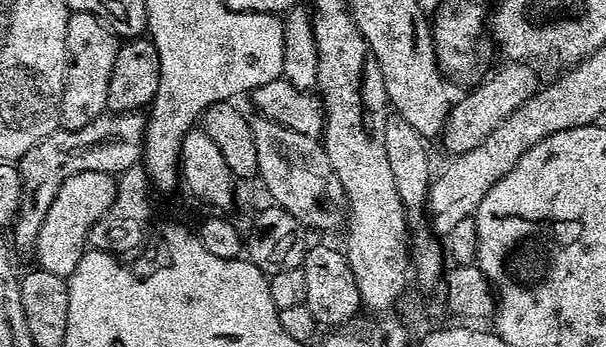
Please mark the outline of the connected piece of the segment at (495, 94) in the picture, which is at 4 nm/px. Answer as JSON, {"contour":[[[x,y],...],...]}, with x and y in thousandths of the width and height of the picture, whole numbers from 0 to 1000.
{"contour":[[[837,176],[809,228],[800,228],[782,262],[774,262],[761,288],[749,294],[741,314],[734,375],[724,392],[724,412],[741,432],[743,450],[762,447],[805,395],[807,386],[840,337],[856,303],[863,303],[889,256],[884,190],[871,182]]]}

